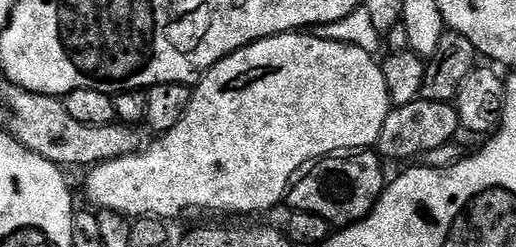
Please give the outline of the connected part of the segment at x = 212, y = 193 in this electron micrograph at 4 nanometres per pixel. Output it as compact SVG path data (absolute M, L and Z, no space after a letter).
M298 30L281 32L278 36L257 40L255 44L250 44L247 48L241 48L231 56L224 57L219 64L207 70L206 75L198 81L190 93L190 105L184 118L180 118L180 122L172 130L161 133L155 144L147 143L145 147L130 156L93 165L87 171L90 173L86 176L86 196L98 210L118 212L127 218L156 216L167 222L173 222L181 212L190 212L193 208L198 212L266 212L269 208L276 207L281 200L283 203L287 199L292 181L307 166L328 156L370 150L377 145L380 130L384 130L384 122L392 110L392 105L381 63L374 59L371 53L354 45L341 44L338 41L322 41L313 34L303 34Z

